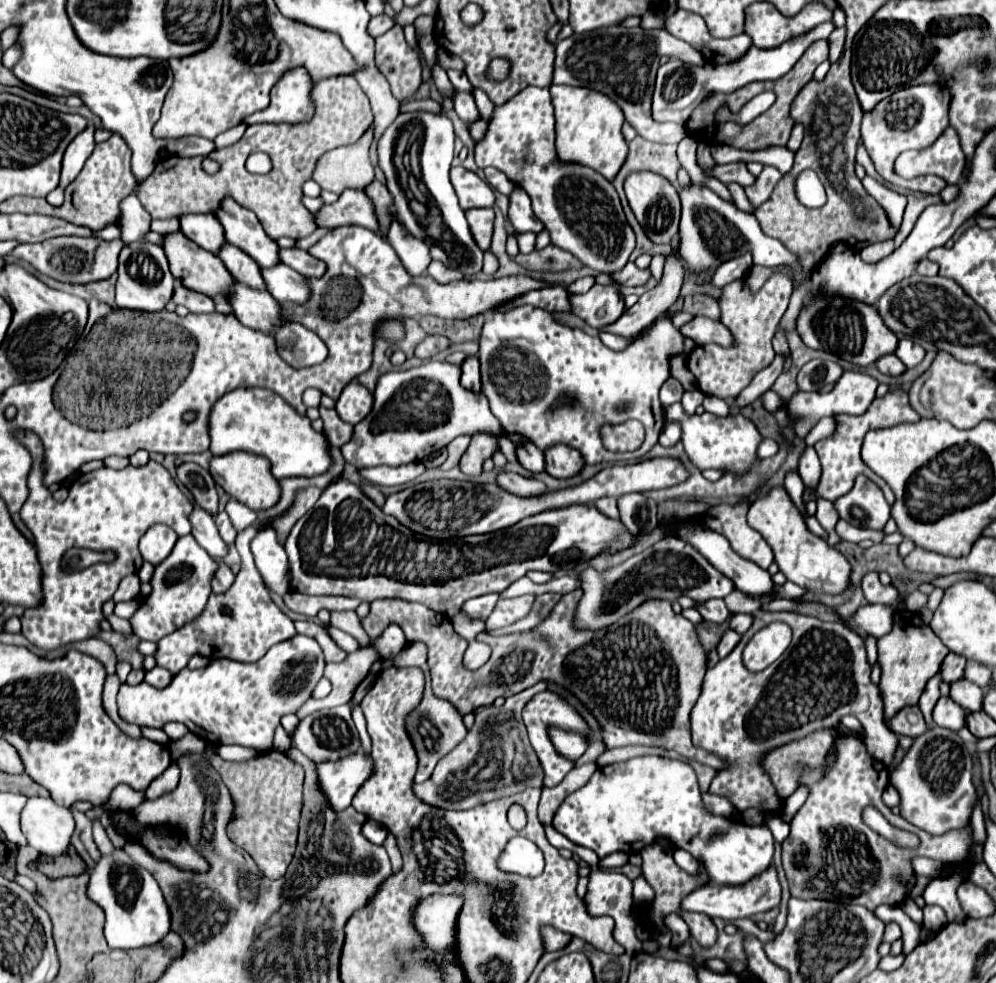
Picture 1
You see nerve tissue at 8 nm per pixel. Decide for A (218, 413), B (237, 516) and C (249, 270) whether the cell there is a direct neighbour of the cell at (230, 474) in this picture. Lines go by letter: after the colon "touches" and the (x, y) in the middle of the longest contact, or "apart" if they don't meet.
A: touches (257, 455)
B: touches (244, 505)
C: apart

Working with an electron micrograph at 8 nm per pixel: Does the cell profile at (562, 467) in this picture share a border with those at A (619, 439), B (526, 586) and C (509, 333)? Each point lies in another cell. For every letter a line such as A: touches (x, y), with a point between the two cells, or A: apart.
A: apart
B: apart
C: touches (566, 445)

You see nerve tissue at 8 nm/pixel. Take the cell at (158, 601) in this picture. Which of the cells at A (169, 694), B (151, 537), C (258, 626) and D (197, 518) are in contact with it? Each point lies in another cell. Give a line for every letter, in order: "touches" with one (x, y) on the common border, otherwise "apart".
A: apart
B: touches (169, 554)
C: touches (188, 622)
D: touches (203, 547)

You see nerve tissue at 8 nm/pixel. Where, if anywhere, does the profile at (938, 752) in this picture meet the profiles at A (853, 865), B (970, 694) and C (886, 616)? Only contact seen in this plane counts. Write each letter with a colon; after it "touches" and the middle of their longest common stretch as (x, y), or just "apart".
A: touches (929, 832)
B: apart
C: apart

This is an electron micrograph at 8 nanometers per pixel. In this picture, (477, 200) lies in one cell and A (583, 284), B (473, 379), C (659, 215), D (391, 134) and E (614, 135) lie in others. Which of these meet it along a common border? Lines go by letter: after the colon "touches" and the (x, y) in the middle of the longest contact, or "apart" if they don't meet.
A: apart
B: apart
C: apart
D: touches (454, 190)
E: apart

